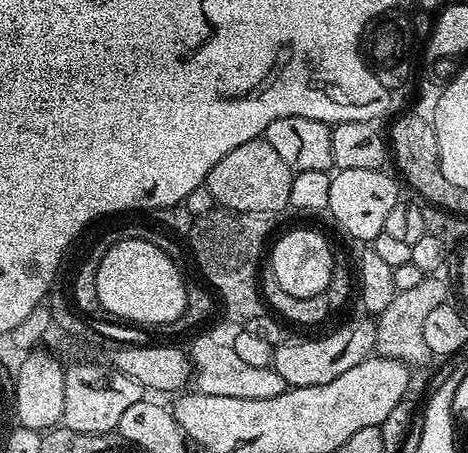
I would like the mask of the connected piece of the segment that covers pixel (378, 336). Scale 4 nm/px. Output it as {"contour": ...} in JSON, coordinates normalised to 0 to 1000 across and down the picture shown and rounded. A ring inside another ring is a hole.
{"contour":[[[906,607],[900,625],[889,625],[876,642],[850,642],[840,669],[808,693],[801,724],[799,777],[812,788],[863,797],[870,806],[893,810],[923,786],[917,766],[908,766],[908,702],[917,687],[957,671],[955,629],[938,607]]]}

